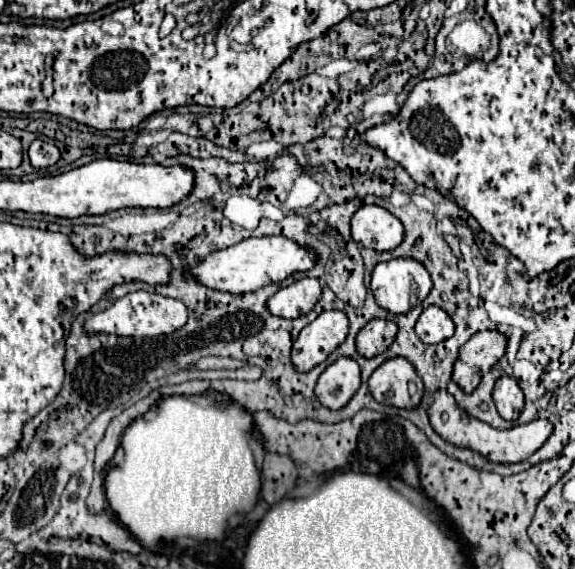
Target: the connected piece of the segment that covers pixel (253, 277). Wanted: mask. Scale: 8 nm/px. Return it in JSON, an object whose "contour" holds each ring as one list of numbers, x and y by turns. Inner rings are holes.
{"contour":[[280,235,278,237,250,237,228,249,214,251,200,263,190,265,184,277,196,279,200,281,200,285,214,291,248,293,268,283,278,283,296,271,308,271,314,267,314,261,316,261,316,255,310,249,298,247,294,241,286,237,280,237]]}

